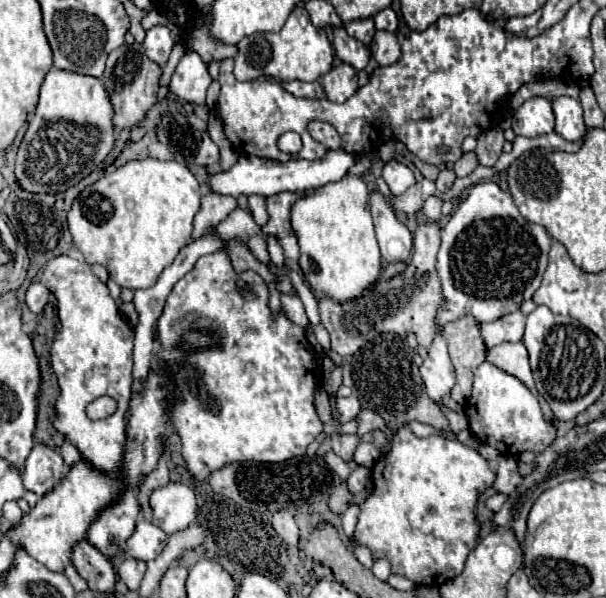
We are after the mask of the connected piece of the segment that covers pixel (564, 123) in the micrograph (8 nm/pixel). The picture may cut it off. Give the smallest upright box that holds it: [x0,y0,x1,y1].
[553,97,585,141]

